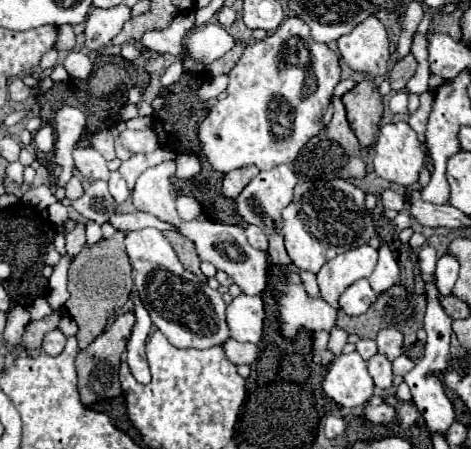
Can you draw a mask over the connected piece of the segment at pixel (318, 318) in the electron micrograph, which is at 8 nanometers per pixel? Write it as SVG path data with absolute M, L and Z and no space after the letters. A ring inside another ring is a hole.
M288 276L286 282L280 282L276 286L276 292L280 298L280 320L282 328L280 332L288 338L292 338L298 328L308 328L312 332L318 330L330 330L336 326L338 310L326 304L322 298L308 298L304 286L300 284L300 278Z

